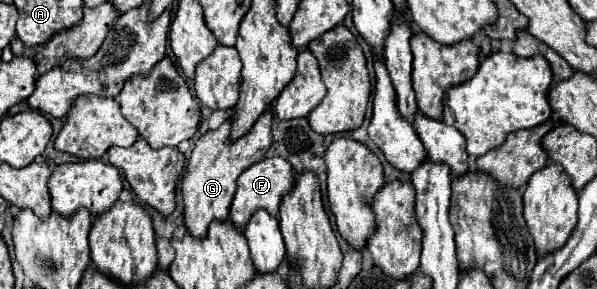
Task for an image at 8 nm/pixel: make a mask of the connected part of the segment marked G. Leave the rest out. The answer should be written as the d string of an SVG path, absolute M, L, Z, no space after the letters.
M268 107L256 121L256 125L242 135L240 139L230 139L232 131L232 117L228 117L218 129L206 131L198 141L188 157L188 169L182 181L182 193L184 193L184 219L186 227L194 237L204 237L208 231L208 225L218 219L228 219L232 199L236 195L236 179L244 169L248 169L252 163L266 157L266 151L272 147L272 109Z

